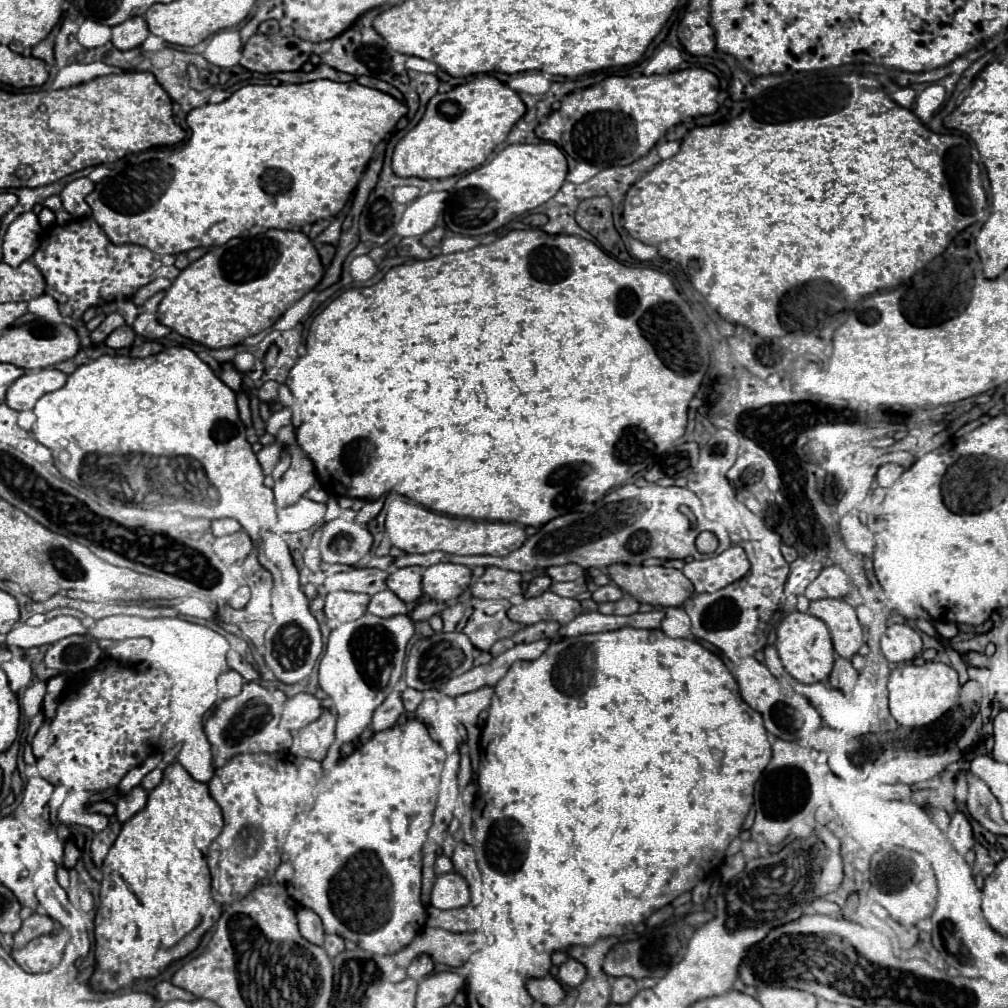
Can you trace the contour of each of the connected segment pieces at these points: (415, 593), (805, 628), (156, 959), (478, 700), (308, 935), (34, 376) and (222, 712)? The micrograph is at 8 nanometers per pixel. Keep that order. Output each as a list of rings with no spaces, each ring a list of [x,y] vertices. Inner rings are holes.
[[[400,568],[386,580],[388,588],[408,606],[422,598],[422,568]]]
[[[792,612],[780,622],[776,650],[778,650],[778,656],[784,664],[784,668],[788,670],[788,674],[802,684],[824,682],[824,680],[828,680],[828,676],[832,672],[834,650],[832,650],[832,638],[830,638],[828,626],[810,614]]]
[[[170,764],[164,768],[164,778],[162,782],[148,794],[148,804],[142,812],[134,814],[124,826],[122,826],[122,832],[120,836],[116,838],[115,842],[110,847],[106,858],[104,858],[104,864],[102,864],[102,872],[104,872],[105,880],[102,880],[102,888],[100,888],[100,895],[97,894],[94,897],[94,912],[96,918],[93,922],[93,943],[94,943],[94,958],[96,958],[96,968],[94,968],[94,974],[90,978],[90,988],[94,992],[118,992],[122,988],[128,988],[134,984],[134,980],[140,980],[140,978],[156,978],[158,974],[162,974],[172,962],[176,960],[182,960],[186,958],[190,952],[194,952],[202,940],[202,936],[218,922],[220,914],[222,914],[222,906],[216,904],[216,900],[212,898],[212,885],[211,885],[211,873],[210,866],[208,866],[208,850],[210,850],[210,844],[212,840],[222,834],[224,830],[224,816],[220,814],[220,808],[218,804],[210,798],[208,794],[208,788],[206,784],[200,784],[196,780],[192,780],[192,776],[178,764]]]
[[[486,686],[480,688],[478,692],[470,692],[466,696],[456,698],[456,718],[466,726],[470,744],[476,744],[480,738],[480,730],[476,726],[478,714],[490,706],[492,696],[494,696],[494,688]]]
[[[308,908],[298,910],[296,916],[298,916],[300,934],[302,934],[308,942],[312,942],[312,944],[316,944],[316,946],[322,946],[322,944],[324,944],[324,928],[322,928],[320,918],[318,918],[314,912],[310,912]]]
[[[52,366],[42,370],[30,370],[8,388],[6,404],[18,412],[32,410],[38,398],[62,388],[64,384],[66,384],[66,374]]]
[[[246,682],[242,692],[234,698],[220,702],[216,706],[214,714],[204,724],[204,732],[206,732],[208,742],[212,746],[216,746],[214,766],[222,768],[236,754],[280,752],[280,750],[290,748],[292,736],[288,730],[278,728],[278,724],[280,724],[280,706],[274,702],[272,694],[256,682]]]

